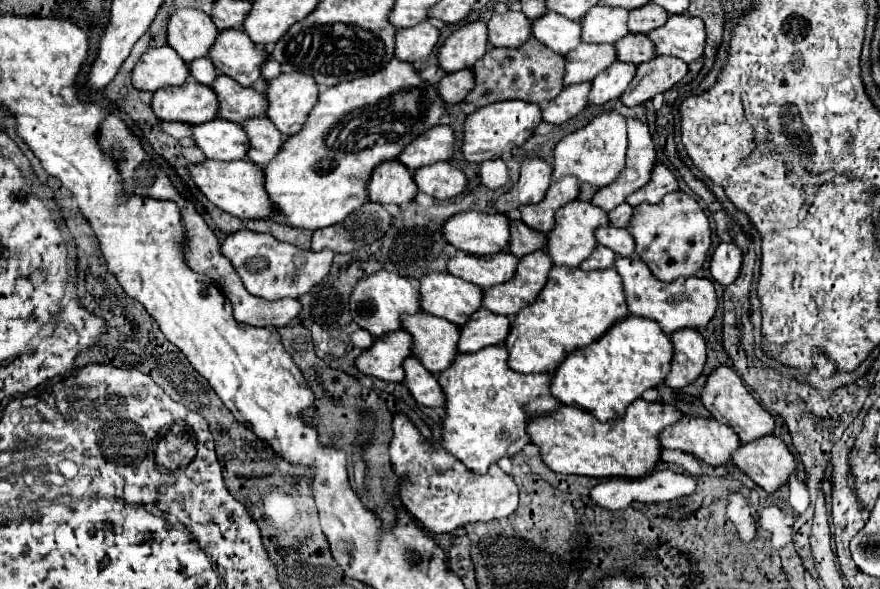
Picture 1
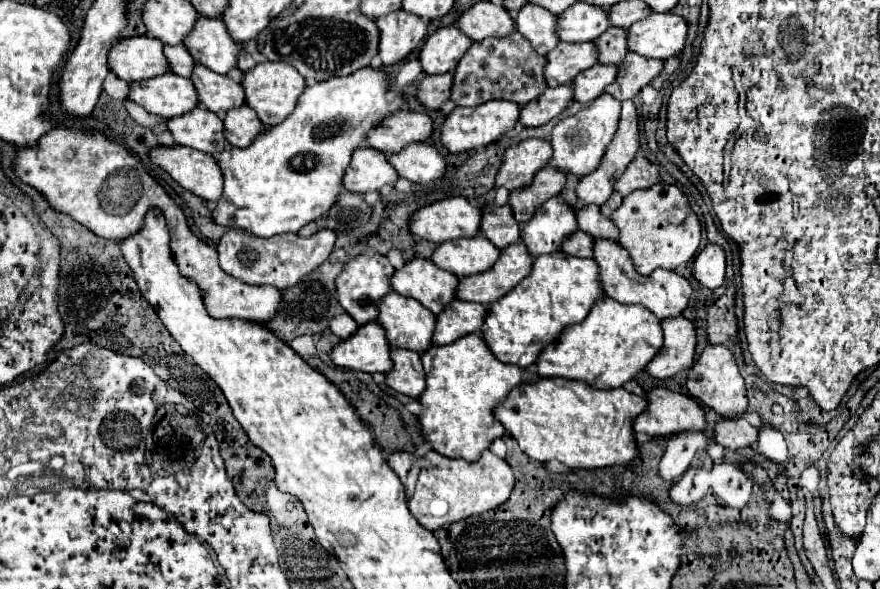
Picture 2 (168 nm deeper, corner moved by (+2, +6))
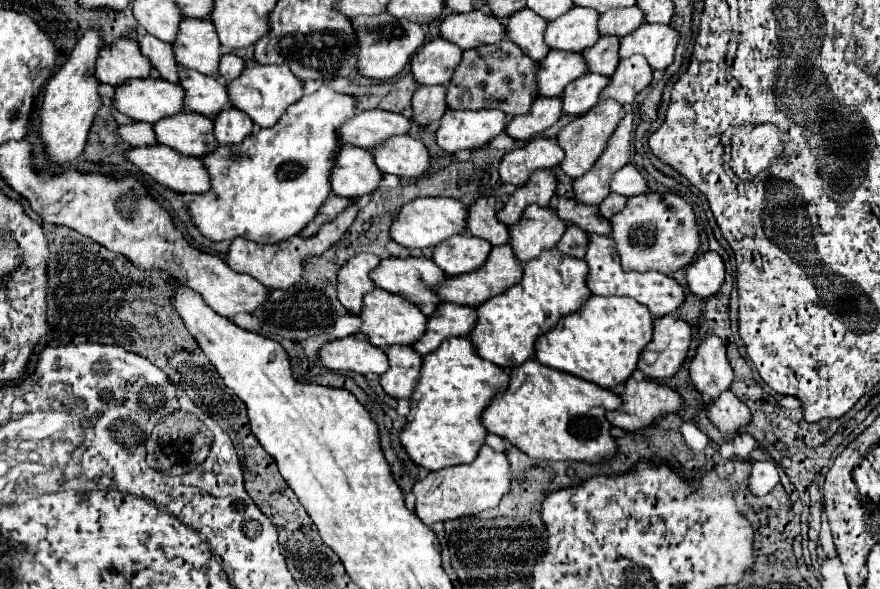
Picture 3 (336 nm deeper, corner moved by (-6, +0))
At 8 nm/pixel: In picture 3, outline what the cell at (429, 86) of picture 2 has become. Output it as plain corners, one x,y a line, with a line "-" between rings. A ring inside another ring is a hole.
421,86
415,90
411,98
411,108
409,108
409,118
417,122
419,126
427,126
443,116
447,110
445,104
445,86

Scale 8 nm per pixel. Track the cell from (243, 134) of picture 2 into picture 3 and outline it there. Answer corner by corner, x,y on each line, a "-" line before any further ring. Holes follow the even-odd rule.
229,108
219,112
219,116
215,116
213,130
215,130
215,140
219,144
241,144
245,136
253,132
253,122
247,114

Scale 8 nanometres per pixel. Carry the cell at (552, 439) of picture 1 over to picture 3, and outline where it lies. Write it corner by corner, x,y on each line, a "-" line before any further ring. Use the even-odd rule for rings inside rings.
527,360
517,368
509,368
509,384
505,392
495,396
495,400
483,410
481,422
487,432
509,440
529,458
599,462
603,458
611,458
617,452
617,444
609,432
611,424
605,418
605,412
615,410
615,408
619,408
619,398
611,390
599,388
597,384
575,378
567,372
547,368
539,364
537,360

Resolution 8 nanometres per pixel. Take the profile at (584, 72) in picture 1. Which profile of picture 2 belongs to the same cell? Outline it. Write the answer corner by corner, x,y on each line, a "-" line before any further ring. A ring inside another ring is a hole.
559,42
555,50
547,54
547,66
545,66
545,78
551,88
561,84
571,84
575,76
591,66
595,66
599,60
599,52
595,42

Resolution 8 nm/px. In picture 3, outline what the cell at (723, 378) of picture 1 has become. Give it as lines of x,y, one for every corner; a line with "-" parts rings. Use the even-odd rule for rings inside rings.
705,336
695,350
689,364
689,376
695,388
707,398
719,396
723,390
731,388
733,368
725,356
725,344
719,336

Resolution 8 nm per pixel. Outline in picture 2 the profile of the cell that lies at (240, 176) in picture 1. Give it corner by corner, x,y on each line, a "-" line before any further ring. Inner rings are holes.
187,146
153,148
151,160
167,170
183,188
209,202
219,202
223,194
223,172
219,162
205,152

